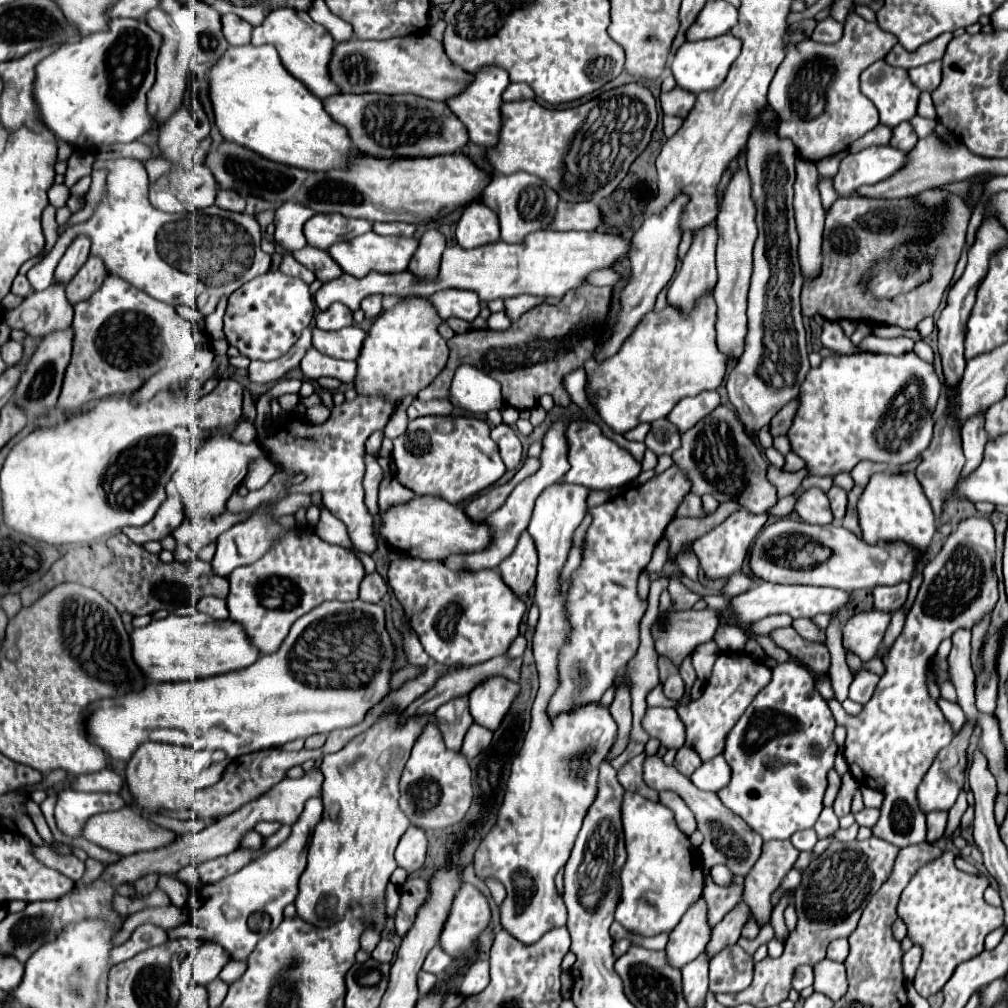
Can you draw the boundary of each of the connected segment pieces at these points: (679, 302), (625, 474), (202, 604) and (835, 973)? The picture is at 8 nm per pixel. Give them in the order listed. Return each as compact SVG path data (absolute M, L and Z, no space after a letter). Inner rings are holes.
M706 225L692 233L692 245L668 289L668 301L672 305L690 309L702 293L716 285L716 239L714 225Z
M590 421L590 425L582 425L582 429L570 429L570 471L564 475L568 483L578 483L588 489L614 489L624 487L640 475L640 463L622 447L618 447L612 439L608 439L602 429Z
M202 597L202 601L198 601L198 611L210 615L212 619L226 619L228 617L228 609L226 609L226 601L218 599L218 597Z
M824 959L814 967L814 991L824 993L832 1001L838 1001L846 995L848 981L846 981L846 969L842 963Z

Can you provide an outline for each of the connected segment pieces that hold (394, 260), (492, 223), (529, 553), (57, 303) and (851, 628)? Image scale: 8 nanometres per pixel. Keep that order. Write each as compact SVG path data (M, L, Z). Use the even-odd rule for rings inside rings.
M368 231L364 235L358 235L350 241L340 241L328 247L328 255L344 269L344 273L350 273L354 277L364 277L370 271L378 273L398 273L404 271L410 257L414 255L418 247L418 239L406 239L406 237L382 237L374 231Z
M472 201L462 211L462 217L456 225L456 241L464 249L474 249L486 243L494 243L500 239L498 233L498 217L490 211L482 201Z
M522 531L522 535L518 537L516 549L512 551L510 557L506 557L498 565L498 569L504 583L516 595L522 597L536 581L536 565L538 565L538 553L536 553L534 539L530 537L528 531Z
M54 283L48 289L26 297L16 309L7 311L4 322L12 329L24 330L26 327L28 335L42 339L54 331L68 329L72 325L72 313L64 287Z
M864 611L856 613L848 623L842 627L842 645L846 653L858 655L864 663L876 657L876 651L882 643L884 631L890 623L888 613L882 611Z

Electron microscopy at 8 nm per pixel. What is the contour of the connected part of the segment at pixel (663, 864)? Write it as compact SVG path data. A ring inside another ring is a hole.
M628 791L622 797L620 815L628 859L620 873L622 895L616 907L616 921L642 937L670 933L680 923L688 905L702 895L704 873L698 867L698 851L678 829L674 813L662 803Z

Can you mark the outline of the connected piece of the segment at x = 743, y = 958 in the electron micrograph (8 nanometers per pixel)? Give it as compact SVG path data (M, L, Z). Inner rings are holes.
M730 945L710 959L710 991L738 993L752 981L754 961L740 945Z

